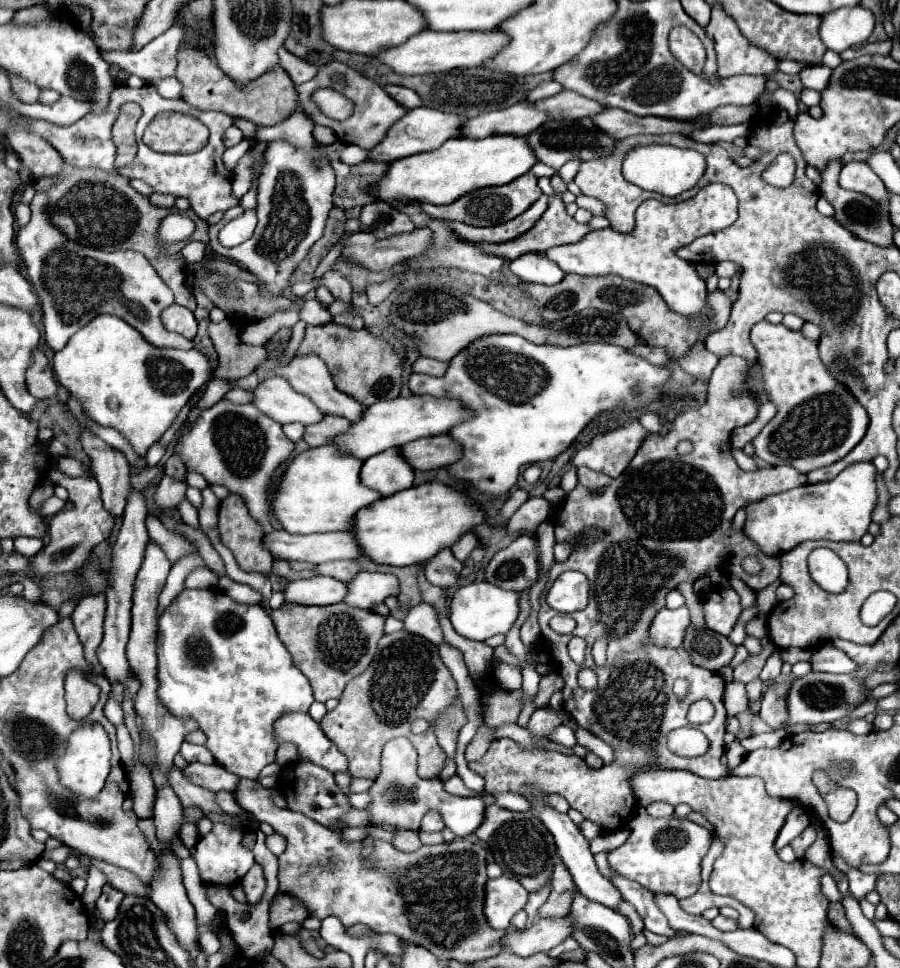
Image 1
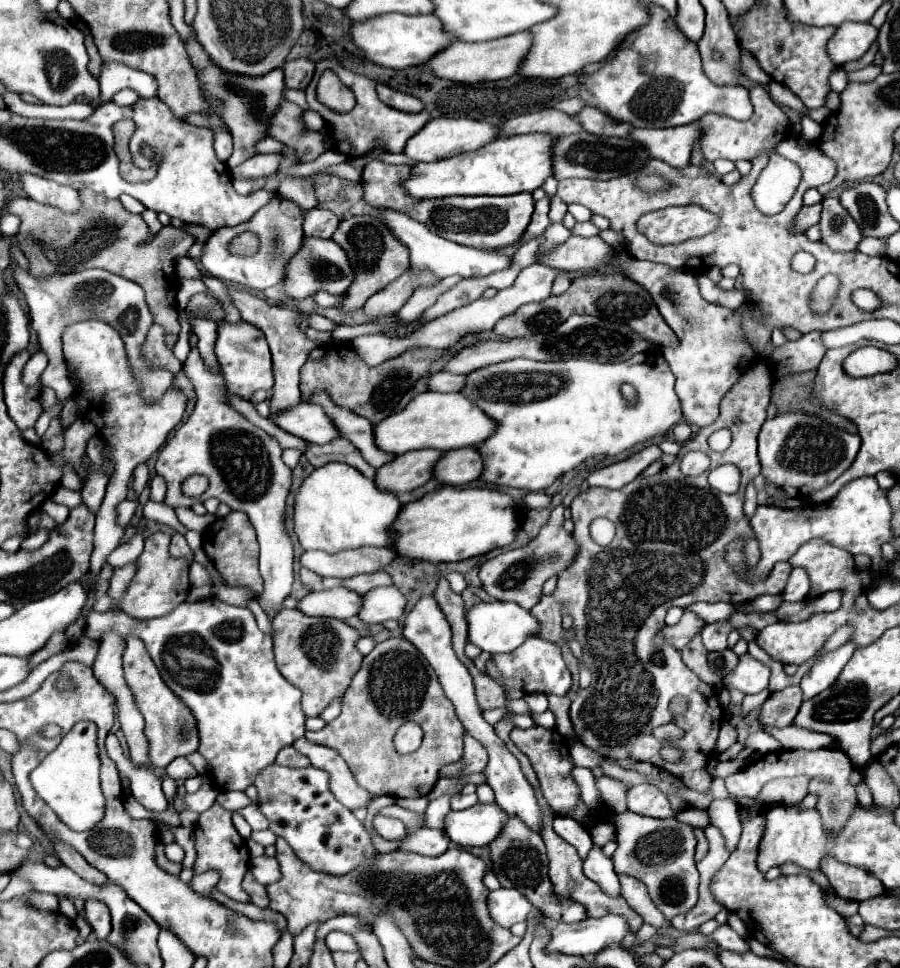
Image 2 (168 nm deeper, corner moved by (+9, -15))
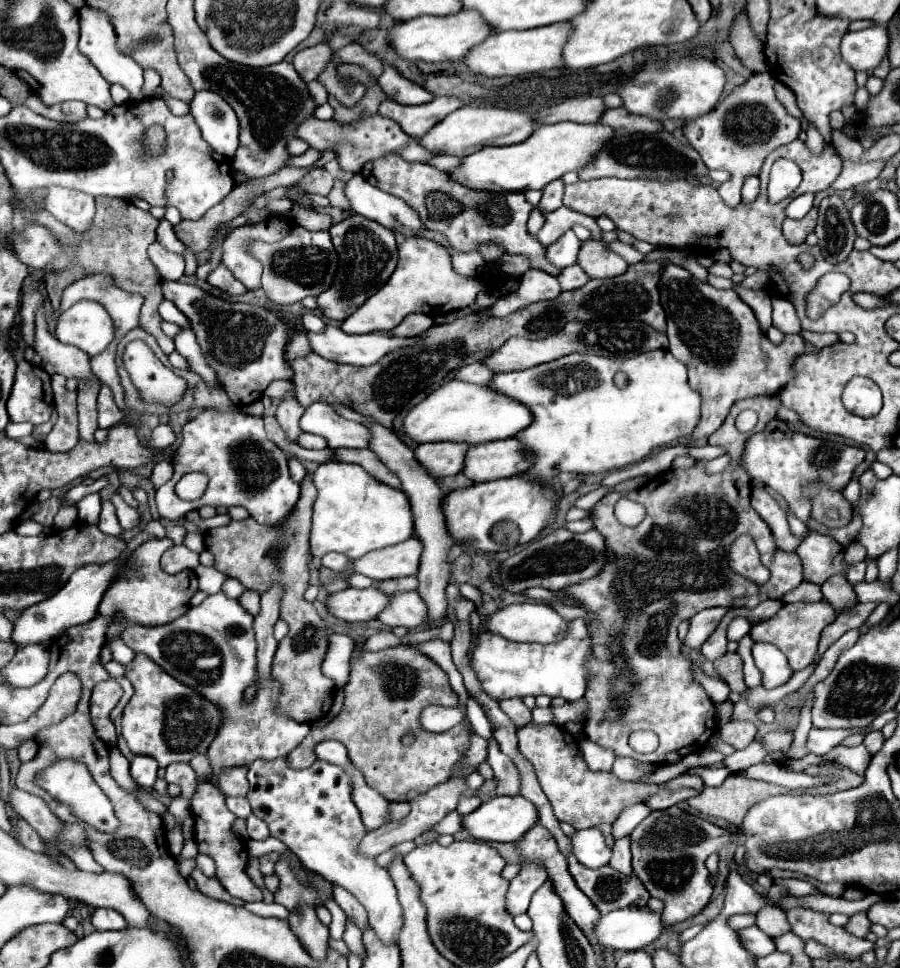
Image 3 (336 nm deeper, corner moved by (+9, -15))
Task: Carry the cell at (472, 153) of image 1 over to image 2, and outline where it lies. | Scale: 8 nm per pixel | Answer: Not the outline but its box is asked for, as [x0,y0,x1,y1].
[403,134,553,200]

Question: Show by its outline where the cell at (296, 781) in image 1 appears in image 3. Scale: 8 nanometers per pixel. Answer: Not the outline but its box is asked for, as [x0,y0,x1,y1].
[247,758,401,944]

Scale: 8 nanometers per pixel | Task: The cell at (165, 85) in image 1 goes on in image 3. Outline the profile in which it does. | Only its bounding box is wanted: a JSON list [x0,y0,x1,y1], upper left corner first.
[79,6,143,102]

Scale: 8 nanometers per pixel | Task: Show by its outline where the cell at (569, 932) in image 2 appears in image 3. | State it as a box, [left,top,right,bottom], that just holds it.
[595,906,663,950]

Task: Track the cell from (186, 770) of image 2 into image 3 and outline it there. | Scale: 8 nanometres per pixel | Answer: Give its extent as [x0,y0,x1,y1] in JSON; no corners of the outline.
[165,764,197,800]

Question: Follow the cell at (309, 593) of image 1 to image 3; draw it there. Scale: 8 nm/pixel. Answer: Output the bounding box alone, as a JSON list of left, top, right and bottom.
[327,586,389,624]

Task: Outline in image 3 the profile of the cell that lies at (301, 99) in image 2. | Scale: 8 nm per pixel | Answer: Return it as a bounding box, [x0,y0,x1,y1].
[307,80,328,106]

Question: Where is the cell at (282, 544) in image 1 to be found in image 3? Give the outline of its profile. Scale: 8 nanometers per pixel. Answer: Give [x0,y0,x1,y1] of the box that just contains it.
[321,538,423,582]

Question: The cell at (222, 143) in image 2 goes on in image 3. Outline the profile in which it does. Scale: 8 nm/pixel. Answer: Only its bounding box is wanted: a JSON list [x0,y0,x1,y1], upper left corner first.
[189,90,239,158]

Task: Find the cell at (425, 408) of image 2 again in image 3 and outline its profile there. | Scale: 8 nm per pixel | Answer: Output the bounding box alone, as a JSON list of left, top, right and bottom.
[403,380,533,444]

